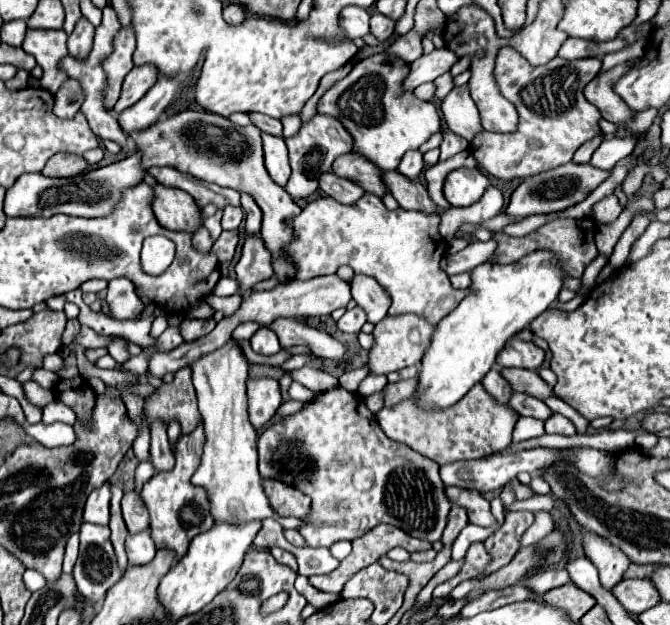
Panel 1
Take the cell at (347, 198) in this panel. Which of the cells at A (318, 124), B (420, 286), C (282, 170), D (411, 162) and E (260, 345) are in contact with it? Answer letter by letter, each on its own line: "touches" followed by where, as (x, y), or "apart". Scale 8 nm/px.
A: touches (318, 177)
B: touches (342, 202)
C: apart
D: apart
E: apart

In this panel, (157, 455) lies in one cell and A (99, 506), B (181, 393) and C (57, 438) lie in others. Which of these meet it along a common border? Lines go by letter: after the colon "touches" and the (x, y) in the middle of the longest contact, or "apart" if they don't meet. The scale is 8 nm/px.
A: apart
B: touches (157, 421)
C: apart

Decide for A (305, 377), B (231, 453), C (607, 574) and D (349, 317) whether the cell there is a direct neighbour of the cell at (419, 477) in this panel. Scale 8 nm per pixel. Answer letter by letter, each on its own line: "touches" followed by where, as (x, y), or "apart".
A: touches (327, 390)
B: touches (258, 456)
C: apart
D: apart

